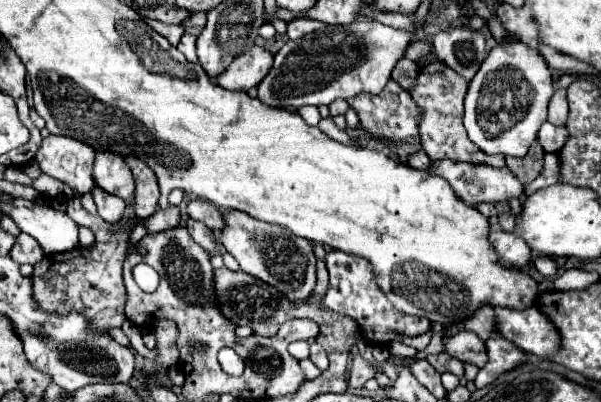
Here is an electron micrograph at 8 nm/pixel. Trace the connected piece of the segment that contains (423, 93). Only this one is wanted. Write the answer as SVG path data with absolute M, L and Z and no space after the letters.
M430 62L428 68L422 68L418 74L414 86L410 88L410 96L414 102L422 108L422 118L418 122L418 132L420 132L420 142L426 150L426 154L432 160L458 160L458 162L470 162L470 164L488 164L502 168L504 166L504 156L488 156L478 146L470 142L466 136L466 130L462 126L462 116L464 116L464 94L466 94L466 80L460 78L454 70L450 70L444 62Z

